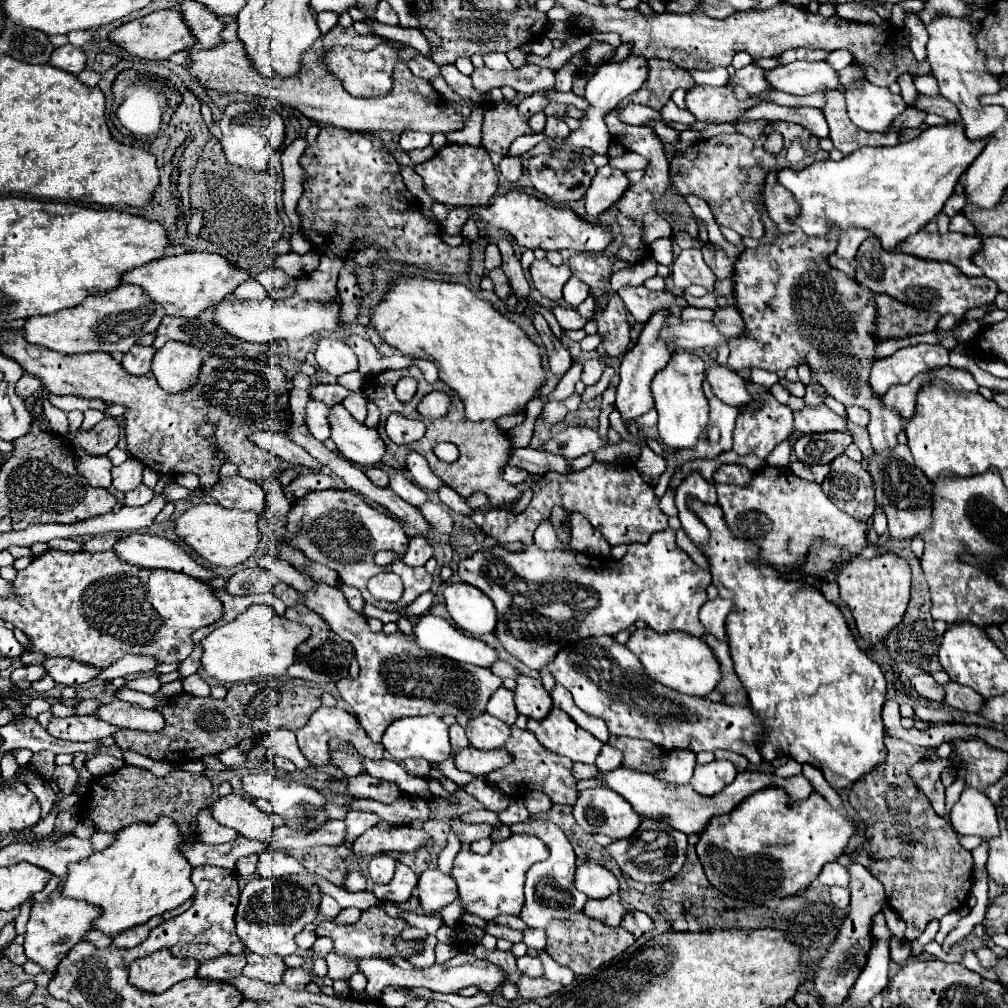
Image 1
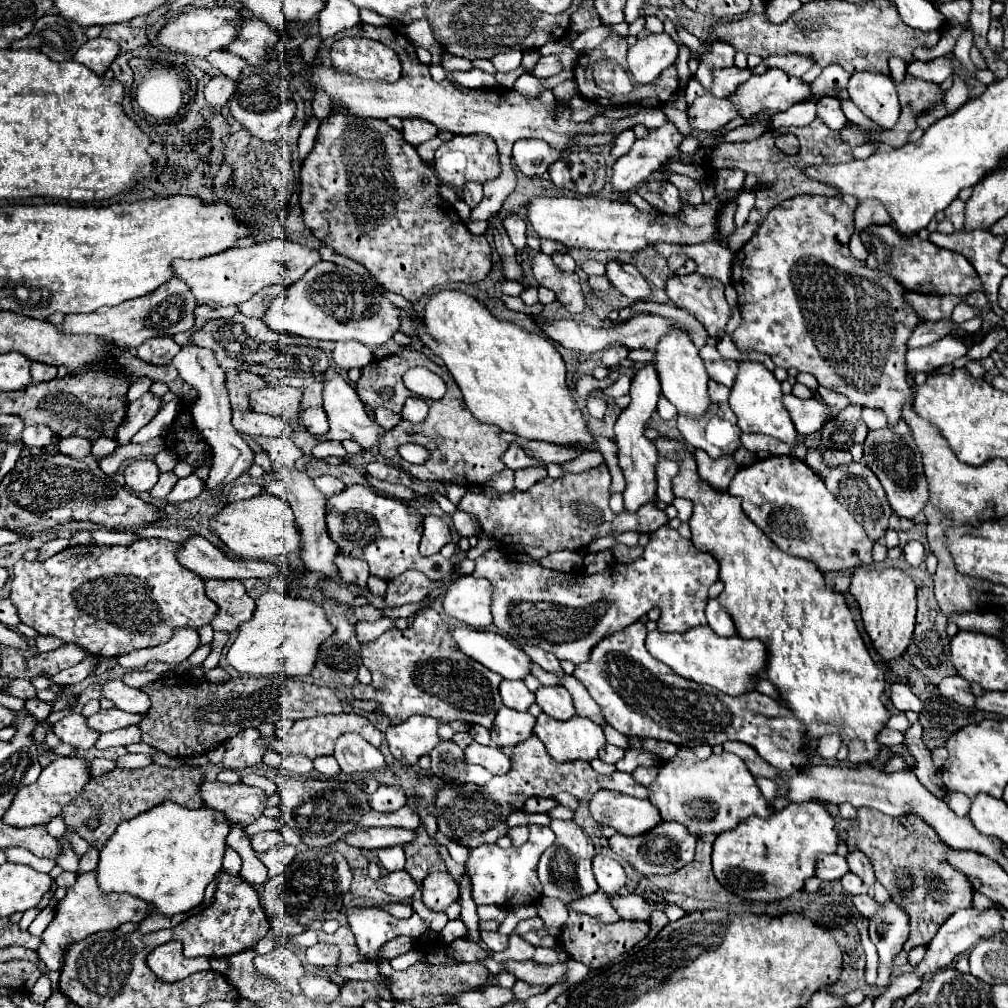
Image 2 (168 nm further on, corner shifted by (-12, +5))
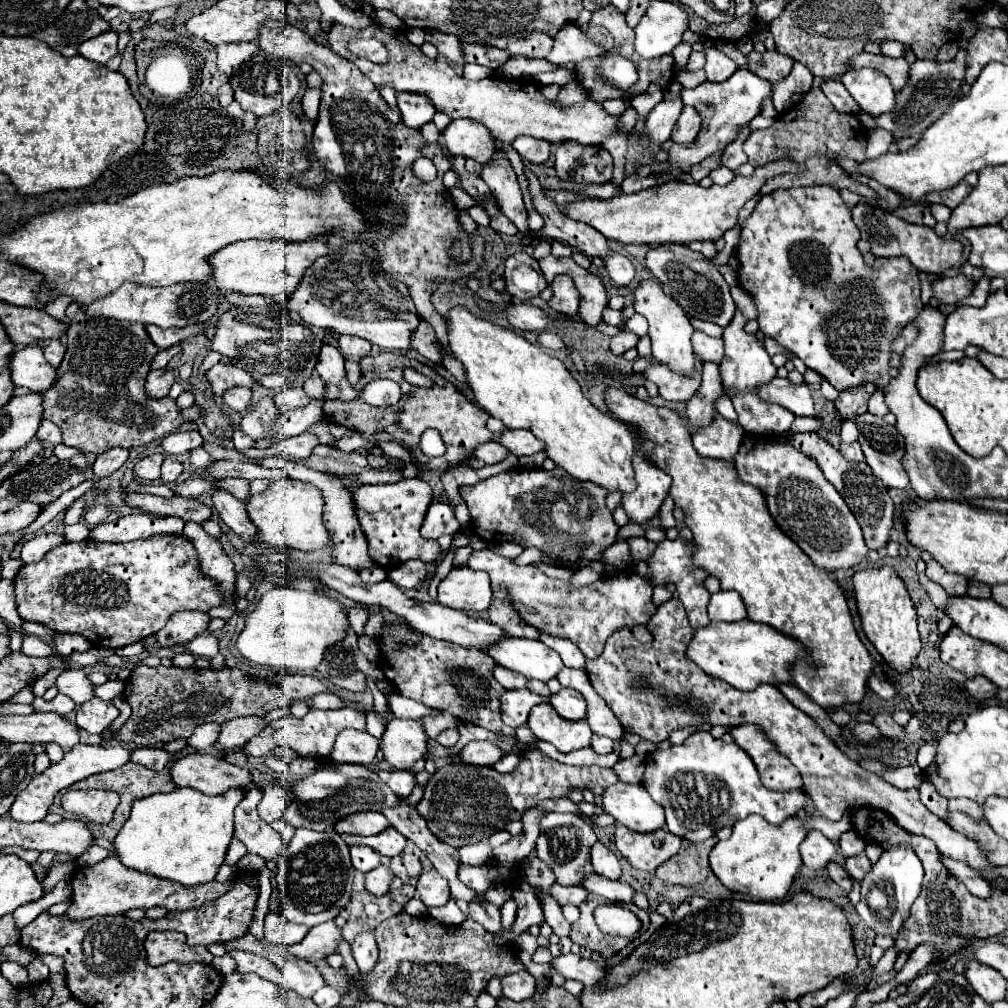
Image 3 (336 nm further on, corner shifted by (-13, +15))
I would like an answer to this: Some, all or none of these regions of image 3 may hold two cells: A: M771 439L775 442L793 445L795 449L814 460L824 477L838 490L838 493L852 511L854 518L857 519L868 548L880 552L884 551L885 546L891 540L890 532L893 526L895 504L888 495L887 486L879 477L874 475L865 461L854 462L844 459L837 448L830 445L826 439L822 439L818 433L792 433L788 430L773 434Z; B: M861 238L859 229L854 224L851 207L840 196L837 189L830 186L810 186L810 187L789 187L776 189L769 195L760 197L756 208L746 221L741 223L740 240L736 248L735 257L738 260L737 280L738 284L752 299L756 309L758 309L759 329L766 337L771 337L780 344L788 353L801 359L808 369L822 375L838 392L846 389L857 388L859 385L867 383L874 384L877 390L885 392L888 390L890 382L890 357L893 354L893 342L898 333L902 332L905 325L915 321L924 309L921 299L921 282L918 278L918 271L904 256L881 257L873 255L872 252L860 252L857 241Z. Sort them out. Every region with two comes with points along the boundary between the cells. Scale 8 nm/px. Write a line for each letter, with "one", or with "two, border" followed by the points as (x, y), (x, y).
A: one
B: one

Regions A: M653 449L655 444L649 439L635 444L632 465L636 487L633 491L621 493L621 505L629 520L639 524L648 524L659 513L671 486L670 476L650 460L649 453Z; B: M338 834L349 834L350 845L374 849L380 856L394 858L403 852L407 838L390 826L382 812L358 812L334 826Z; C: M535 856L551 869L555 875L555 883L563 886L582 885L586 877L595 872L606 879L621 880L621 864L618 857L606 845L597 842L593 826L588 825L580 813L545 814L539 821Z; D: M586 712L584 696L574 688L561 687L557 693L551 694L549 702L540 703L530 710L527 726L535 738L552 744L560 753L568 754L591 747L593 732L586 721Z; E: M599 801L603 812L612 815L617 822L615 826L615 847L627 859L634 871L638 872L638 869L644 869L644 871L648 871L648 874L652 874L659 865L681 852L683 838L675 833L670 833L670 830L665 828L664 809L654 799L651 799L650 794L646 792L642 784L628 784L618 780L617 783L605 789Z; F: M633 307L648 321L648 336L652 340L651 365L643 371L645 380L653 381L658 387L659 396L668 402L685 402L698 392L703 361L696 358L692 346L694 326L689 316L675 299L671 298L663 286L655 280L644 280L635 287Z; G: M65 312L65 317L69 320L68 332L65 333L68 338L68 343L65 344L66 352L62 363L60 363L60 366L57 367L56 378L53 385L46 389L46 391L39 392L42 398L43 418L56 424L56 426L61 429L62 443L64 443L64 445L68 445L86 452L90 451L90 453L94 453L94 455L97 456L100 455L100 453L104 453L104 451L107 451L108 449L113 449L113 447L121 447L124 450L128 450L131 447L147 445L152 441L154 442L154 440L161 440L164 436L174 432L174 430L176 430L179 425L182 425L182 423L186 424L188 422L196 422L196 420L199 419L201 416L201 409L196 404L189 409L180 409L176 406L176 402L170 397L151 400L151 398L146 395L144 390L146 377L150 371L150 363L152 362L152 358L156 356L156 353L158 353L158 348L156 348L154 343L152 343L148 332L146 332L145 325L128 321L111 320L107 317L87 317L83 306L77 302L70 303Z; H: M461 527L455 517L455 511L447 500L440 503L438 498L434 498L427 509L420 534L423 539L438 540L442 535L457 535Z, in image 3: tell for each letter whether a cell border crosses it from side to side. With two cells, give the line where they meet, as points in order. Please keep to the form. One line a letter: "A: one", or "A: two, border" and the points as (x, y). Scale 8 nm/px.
A: one
B: two, border (391, 826), (376, 834), (367, 836), (353, 835), (351, 837)
C: two, border (597, 842), (589, 850), (594, 872)
D: two, border (549, 702), (559, 714), (569, 720), (585, 718)
E: two, border (617, 824), (623, 824), (627, 828), (640, 832), (664, 828)
F: two, border (698, 359), (696, 361), (695, 374), (691, 376), (678, 375), (663, 364), (652, 361)
G: one
H: one

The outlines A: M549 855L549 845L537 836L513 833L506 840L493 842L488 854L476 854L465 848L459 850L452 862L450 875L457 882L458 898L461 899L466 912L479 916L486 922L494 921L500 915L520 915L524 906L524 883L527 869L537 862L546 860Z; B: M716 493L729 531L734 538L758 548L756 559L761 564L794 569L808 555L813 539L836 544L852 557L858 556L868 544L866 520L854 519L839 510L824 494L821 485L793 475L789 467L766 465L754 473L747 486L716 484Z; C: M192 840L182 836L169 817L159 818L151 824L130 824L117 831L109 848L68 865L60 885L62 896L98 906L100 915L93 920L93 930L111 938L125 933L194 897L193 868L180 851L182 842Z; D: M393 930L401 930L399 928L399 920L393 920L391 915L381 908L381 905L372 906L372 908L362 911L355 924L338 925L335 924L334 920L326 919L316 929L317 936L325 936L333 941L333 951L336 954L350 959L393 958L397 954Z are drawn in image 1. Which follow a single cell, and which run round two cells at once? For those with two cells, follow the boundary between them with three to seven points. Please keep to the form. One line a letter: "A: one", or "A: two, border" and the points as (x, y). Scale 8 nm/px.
A: one
B: one
C: one
D: one

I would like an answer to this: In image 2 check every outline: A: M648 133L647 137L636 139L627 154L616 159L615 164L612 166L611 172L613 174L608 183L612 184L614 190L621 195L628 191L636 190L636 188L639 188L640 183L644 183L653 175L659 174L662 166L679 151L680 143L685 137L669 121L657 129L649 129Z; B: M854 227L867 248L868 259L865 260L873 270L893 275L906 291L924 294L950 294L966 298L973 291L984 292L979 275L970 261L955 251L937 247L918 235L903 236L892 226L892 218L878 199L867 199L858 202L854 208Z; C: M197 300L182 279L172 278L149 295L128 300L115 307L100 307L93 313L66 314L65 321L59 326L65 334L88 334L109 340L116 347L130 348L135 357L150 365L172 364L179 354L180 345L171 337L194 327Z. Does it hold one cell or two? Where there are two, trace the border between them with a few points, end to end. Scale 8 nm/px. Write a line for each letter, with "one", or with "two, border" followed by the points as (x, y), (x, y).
A: one
B: two, border (891, 224), (872, 224), (857, 232)
C: two, border (170, 337), (164, 335), (152, 336), (143, 341), (133, 351)

